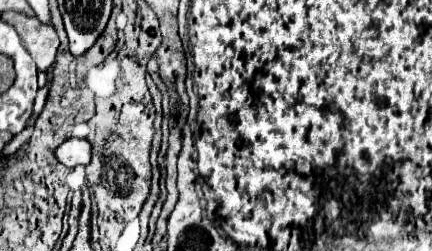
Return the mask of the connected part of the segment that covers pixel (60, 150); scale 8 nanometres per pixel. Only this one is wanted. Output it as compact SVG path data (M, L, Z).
M68 138L66 142L62 142L54 150L54 156L56 156L58 162L62 162L68 168L80 166L80 164L88 164L90 162L90 146L88 146L88 140Z

